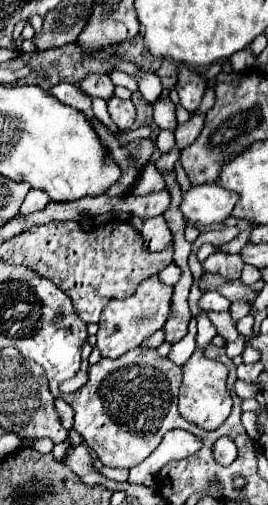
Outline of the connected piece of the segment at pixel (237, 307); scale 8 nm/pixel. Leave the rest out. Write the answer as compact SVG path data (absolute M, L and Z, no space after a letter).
M235 301L229 308L229 313L232 320L237 323L240 319L247 316L250 313L251 306L244 301Z

